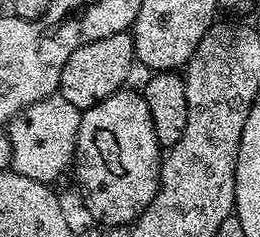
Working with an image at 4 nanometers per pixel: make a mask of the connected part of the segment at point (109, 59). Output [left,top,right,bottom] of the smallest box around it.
[59,33,135,112]

